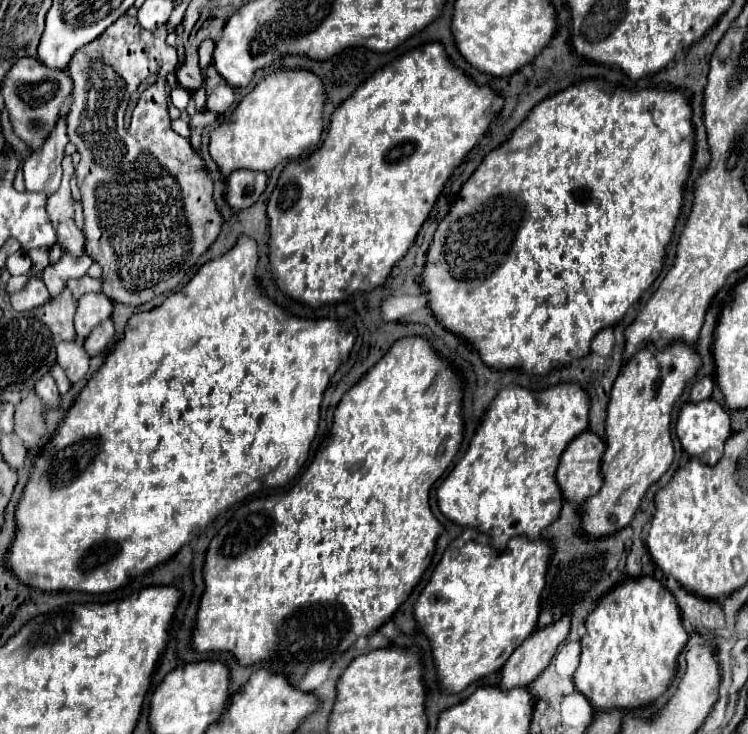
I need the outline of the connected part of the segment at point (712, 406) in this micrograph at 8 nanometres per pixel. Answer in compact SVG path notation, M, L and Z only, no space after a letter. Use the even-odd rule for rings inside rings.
M702 400L702 402L688 402L684 404L678 422L676 422L676 434L680 438L682 448L692 456L698 458L700 462L714 466L722 454L724 454L724 444L732 436L732 426L730 426L730 416L728 412L716 402L716 400Z

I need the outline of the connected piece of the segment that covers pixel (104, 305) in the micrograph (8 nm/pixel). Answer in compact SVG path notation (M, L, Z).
M84 294L78 302L76 310L76 334L78 338L88 338L92 328L106 322L106 318L112 318L114 304L104 294Z

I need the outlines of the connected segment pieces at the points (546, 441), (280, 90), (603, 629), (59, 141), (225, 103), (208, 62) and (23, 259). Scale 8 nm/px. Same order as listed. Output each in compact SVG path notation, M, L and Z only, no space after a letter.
M560 382L540 390L534 398L532 390L522 386L506 386L490 404L480 428L476 430L468 452L454 466L448 478L438 488L438 504L446 518L460 526L478 528L492 538L492 544L504 548L510 538L526 534L538 538L544 528L558 520L562 510L562 490L556 482L556 468L566 446L588 430L590 424L590 394L576 382Z
M280 68L278 72L268 74L250 94L246 94L244 100L238 104L238 108L222 126L212 130L210 156L220 166L224 176L240 168L272 172L278 164L284 164L286 160L296 160L318 146L324 130L324 120L322 120L324 104L326 104L326 90L322 86L322 80L314 72L302 70L302 68L296 68L296 70Z
M638 578L618 584L604 598L600 598L594 612L586 618L586 634L580 644L582 654L580 666L574 674L574 684L596 712L608 712L616 708L642 708L656 702L668 690L676 674L678 656L688 644L688 632L682 626L674 596L658 580Z
M60 116L58 126L48 136L42 150L30 154L30 158L24 162L24 184L28 192L44 192L46 196L50 196L54 194L54 190L58 190L62 176L60 162L64 158L66 142L66 116Z
M222 82L210 96L208 96L208 102L206 102L206 108L210 112L216 112L216 114L224 114L234 102L234 90Z
M204 40L200 44L200 70L202 70L202 76L206 80L206 70L208 66L212 66L212 52L214 52L214 42L212 40Z
M18 250L16 254L8 256L6 260L6 268L12 276L26 276L26 278L32 278L36 276L34 270L32 270L32 260L28 258L28 254L24 250Z

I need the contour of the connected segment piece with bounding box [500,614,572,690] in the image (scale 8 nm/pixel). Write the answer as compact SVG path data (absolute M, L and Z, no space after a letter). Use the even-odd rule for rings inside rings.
M564 614L558 622L546 628L534 630L534 634L514 652L514 658L502 668L500 686L504 690L516 686L528 686L554 658L558 646L562 646L570 634L572 614Z

